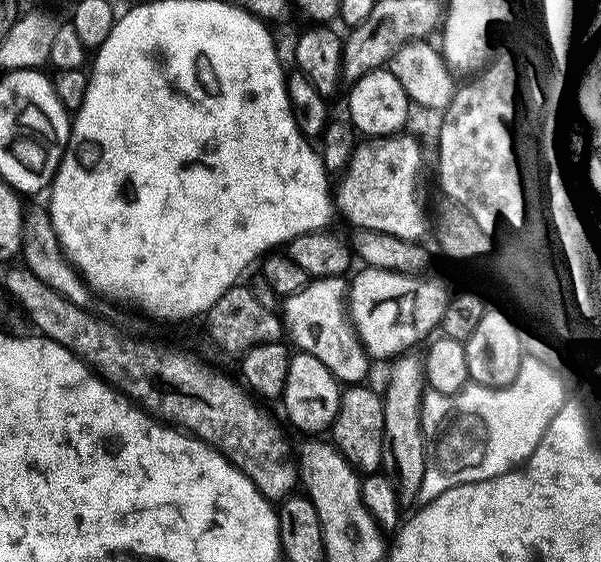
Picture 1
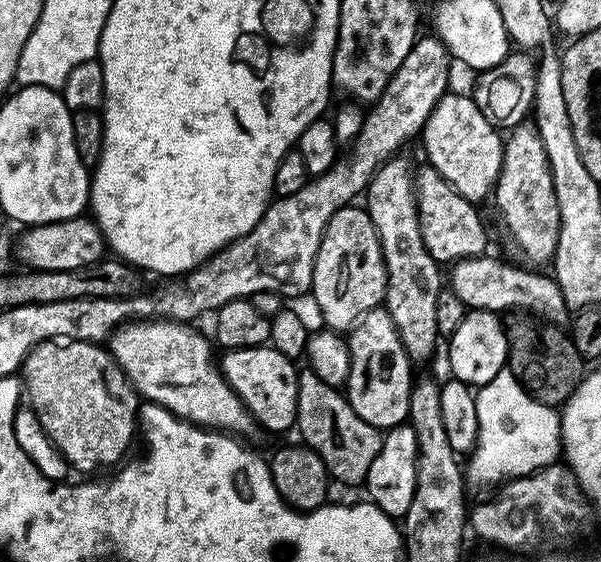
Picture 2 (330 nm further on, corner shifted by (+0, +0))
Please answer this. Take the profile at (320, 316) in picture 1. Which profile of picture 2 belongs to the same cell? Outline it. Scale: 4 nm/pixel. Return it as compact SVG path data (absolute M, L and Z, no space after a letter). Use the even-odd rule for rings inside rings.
M381 306L370 310L351 329L347 337L352 355L352 370L346 385L346 395L358 418L381 430L396 428L408 420L414 375L414 362L408 357L404 342L388 309Z

